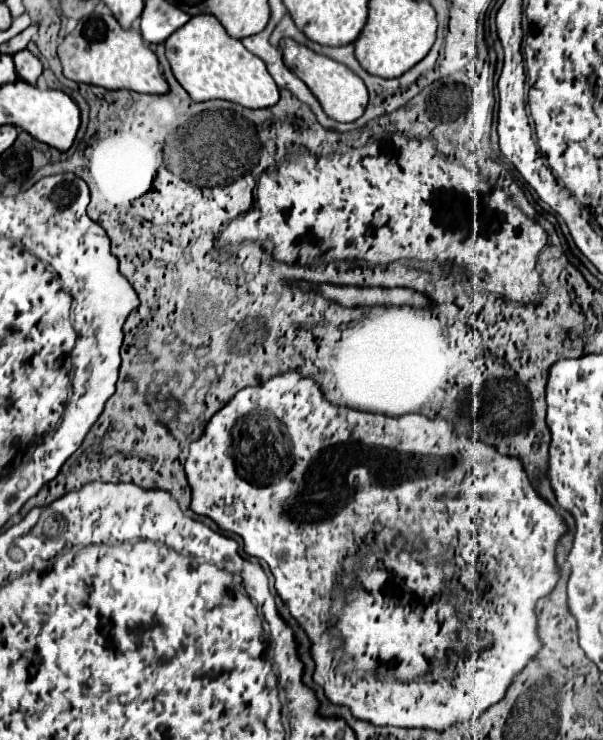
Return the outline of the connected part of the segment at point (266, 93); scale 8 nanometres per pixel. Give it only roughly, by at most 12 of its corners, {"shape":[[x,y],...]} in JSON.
{"shape":[[210,14],[164,46],[194,102],[270,108],[266,64]]}

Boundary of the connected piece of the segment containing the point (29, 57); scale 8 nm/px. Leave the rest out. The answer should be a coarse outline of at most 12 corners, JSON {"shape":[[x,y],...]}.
{"shape":[[28,50],[16,52],[18,78],[36,84],[40,60]]}

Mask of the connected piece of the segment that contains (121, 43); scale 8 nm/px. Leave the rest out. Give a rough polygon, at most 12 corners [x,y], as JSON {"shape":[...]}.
{"shape":[[90,14],[58,46],[68,80],[168,92],[140,32]]}

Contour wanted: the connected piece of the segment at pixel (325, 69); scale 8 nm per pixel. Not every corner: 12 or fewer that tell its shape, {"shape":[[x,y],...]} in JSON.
{"shape":[[292,38],[284,64],[310,86],[324,112],[354,122],[368,104],[364,82],[344,64]]}

